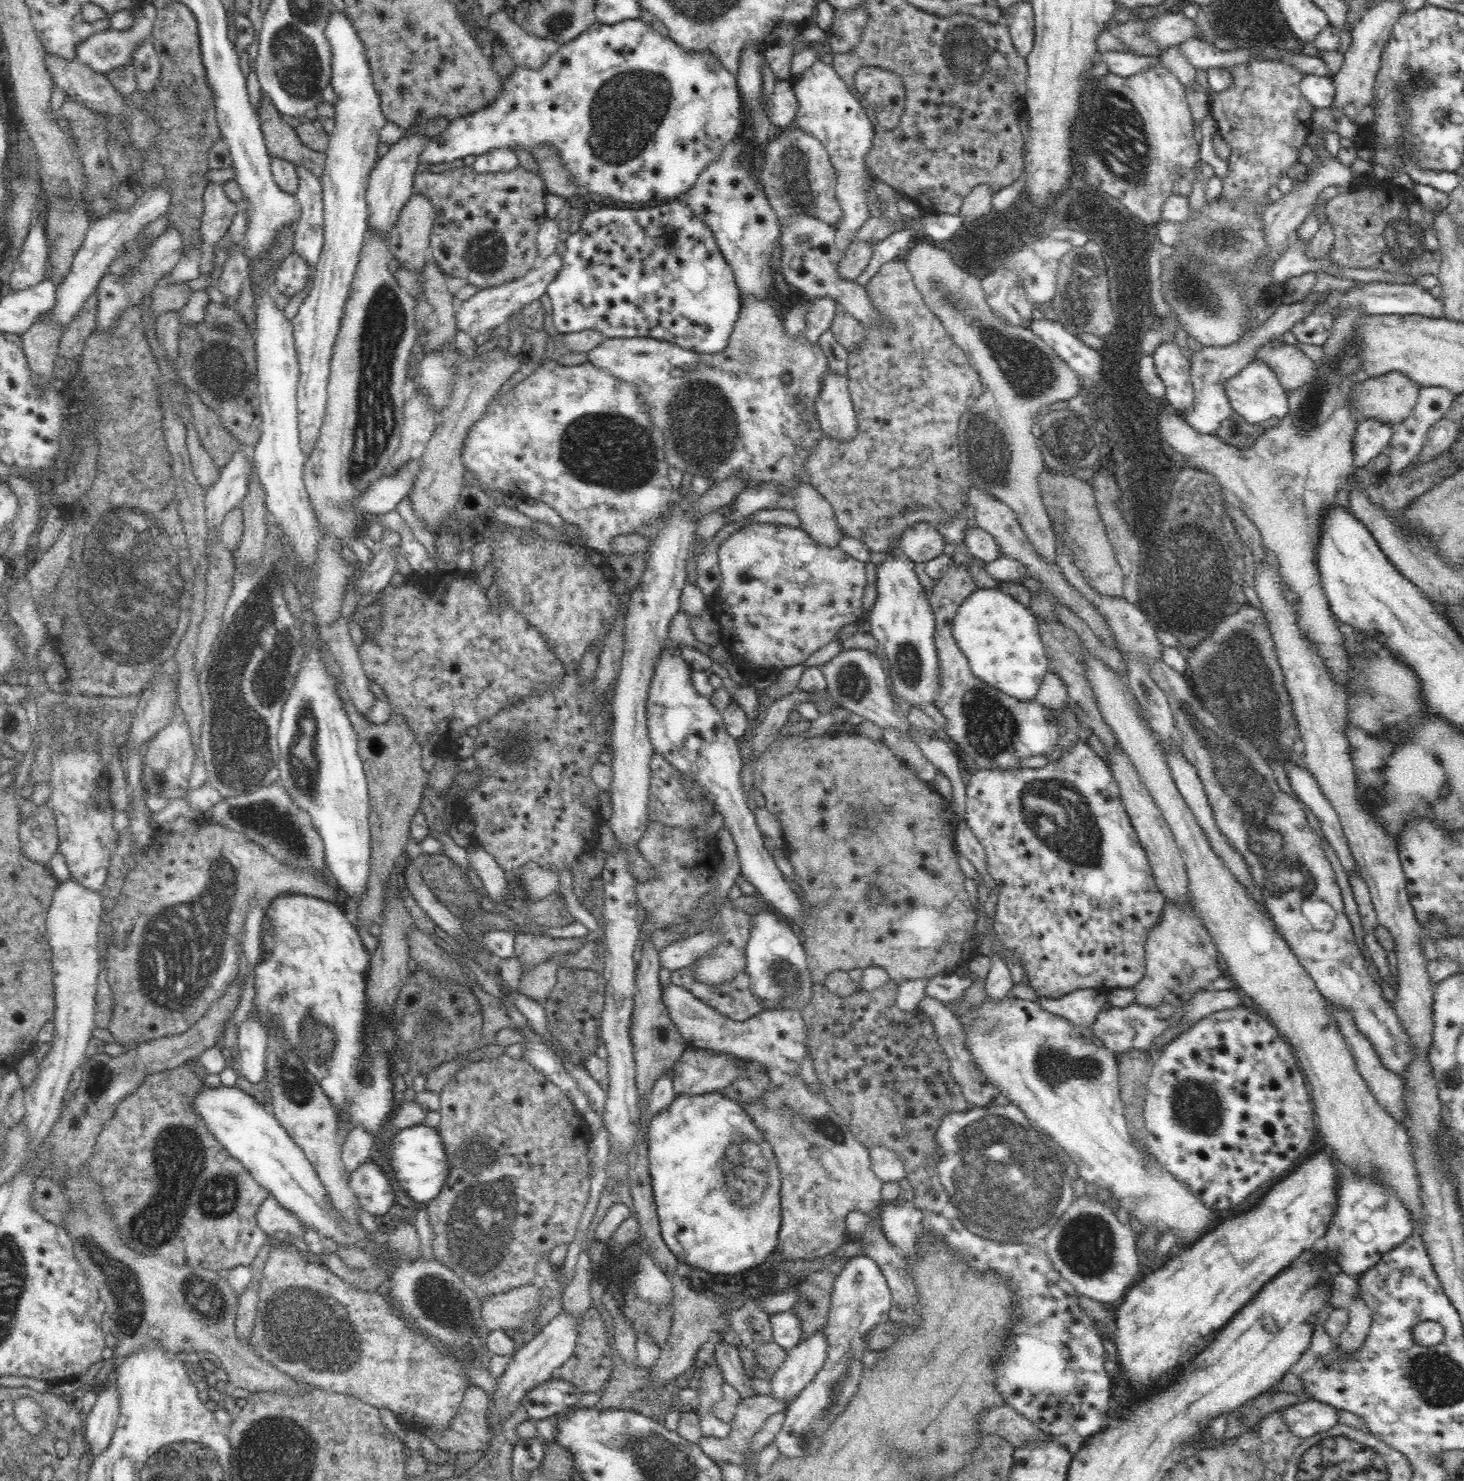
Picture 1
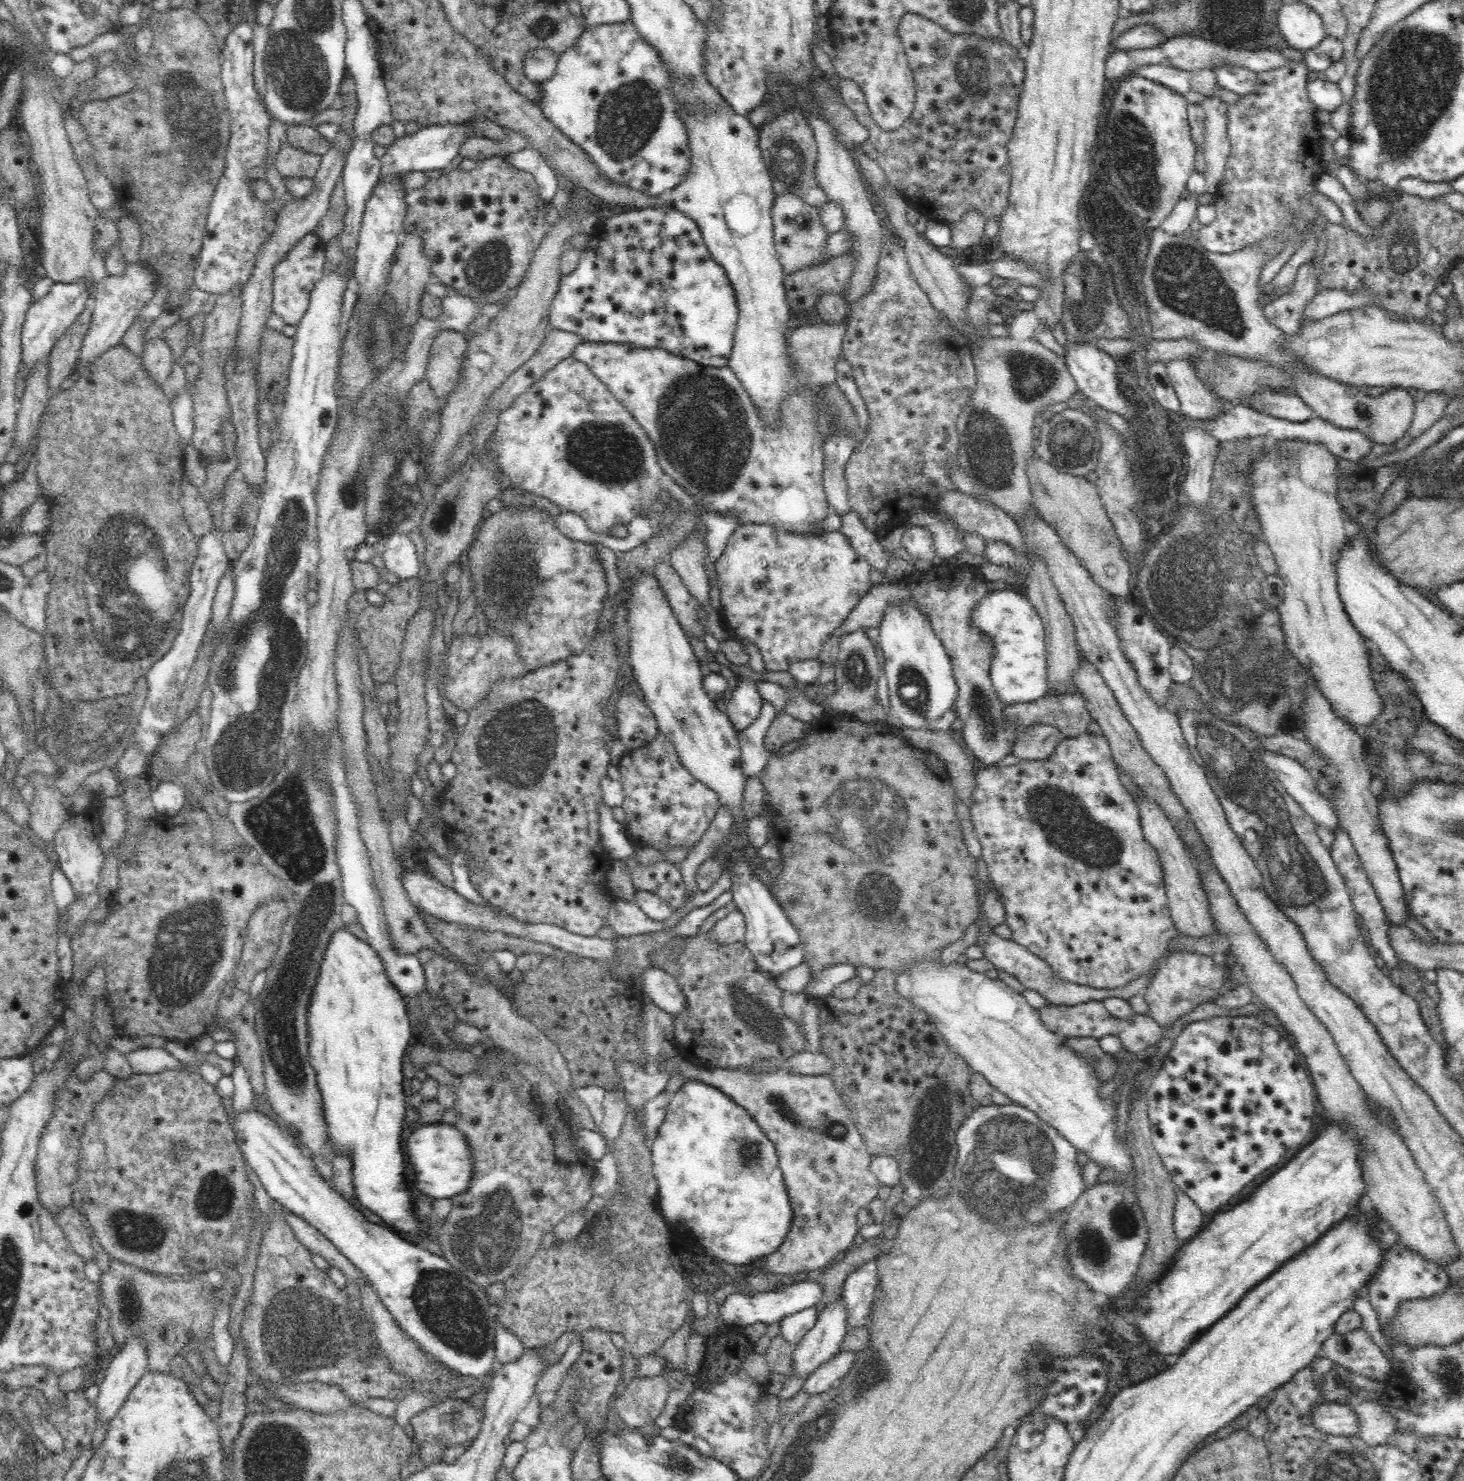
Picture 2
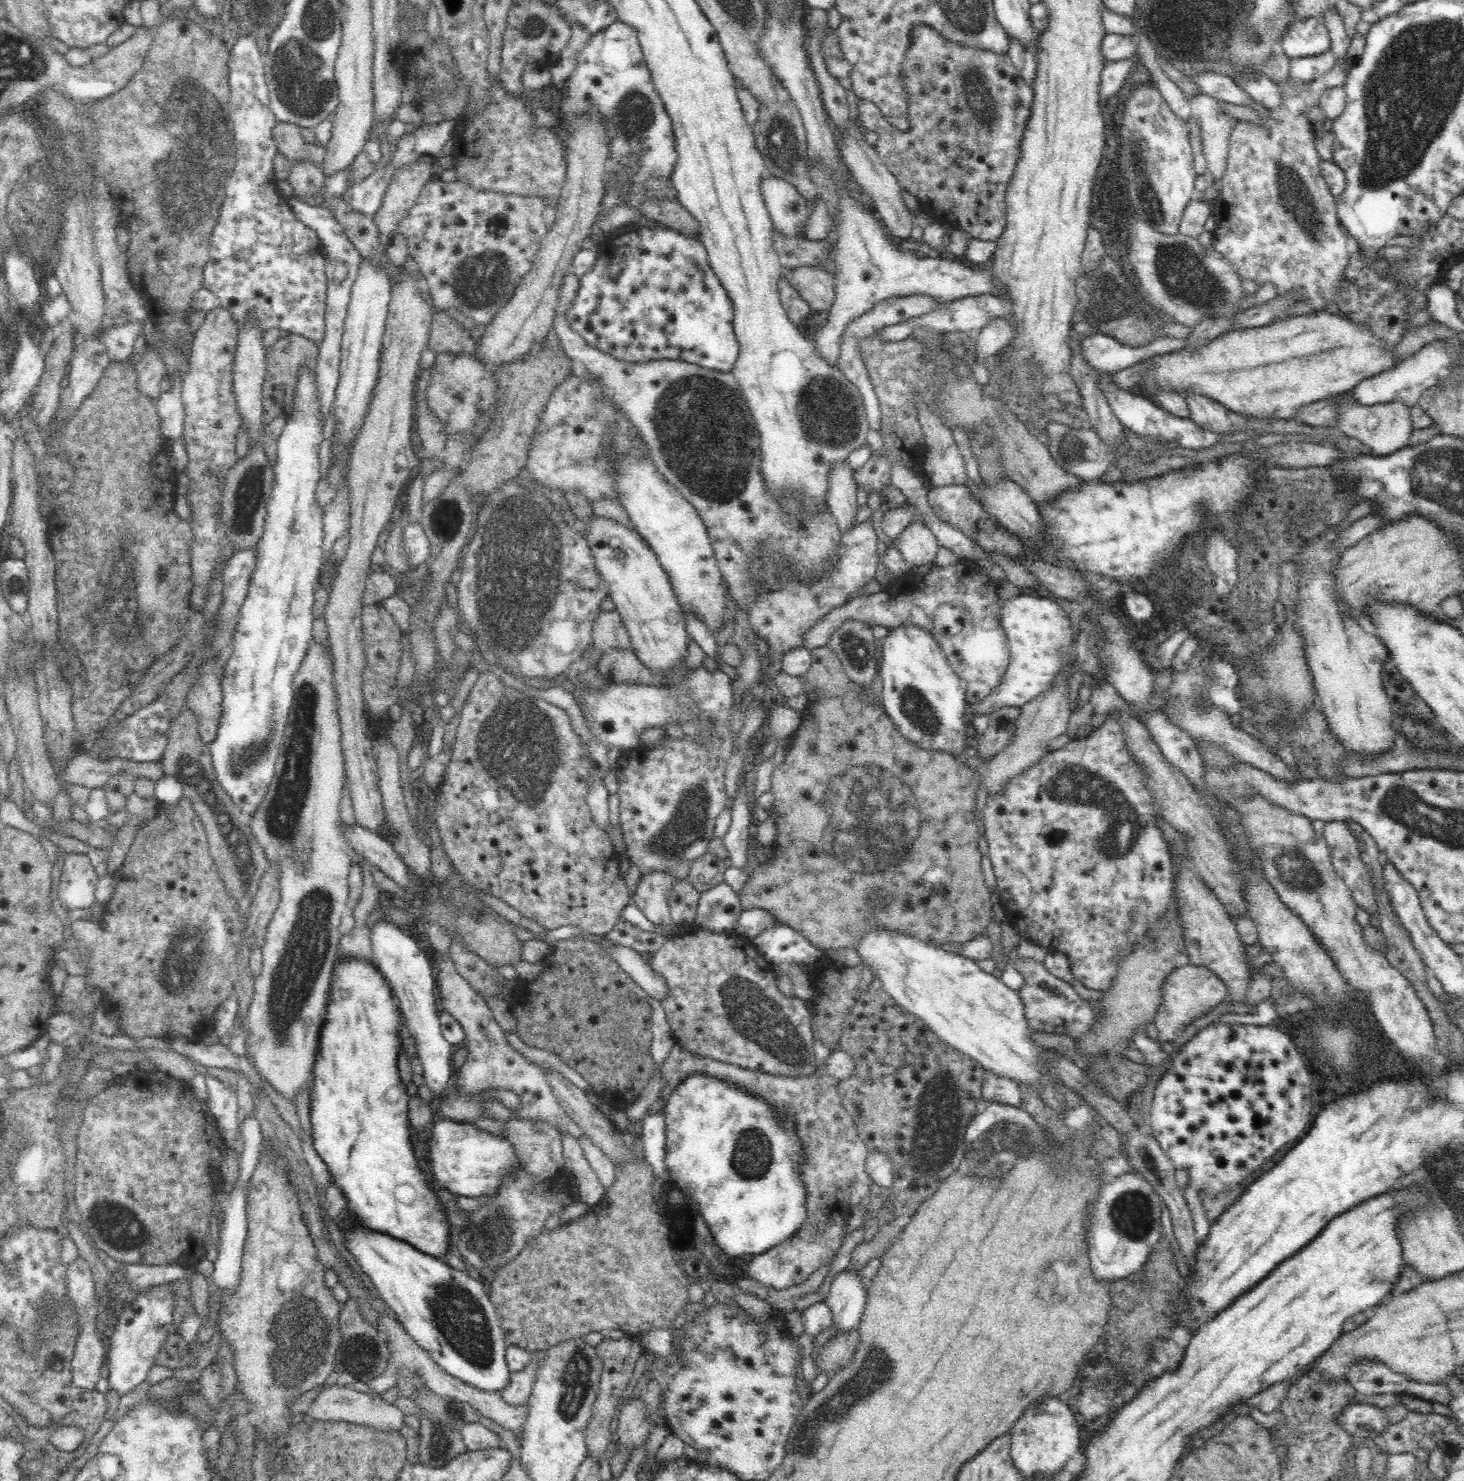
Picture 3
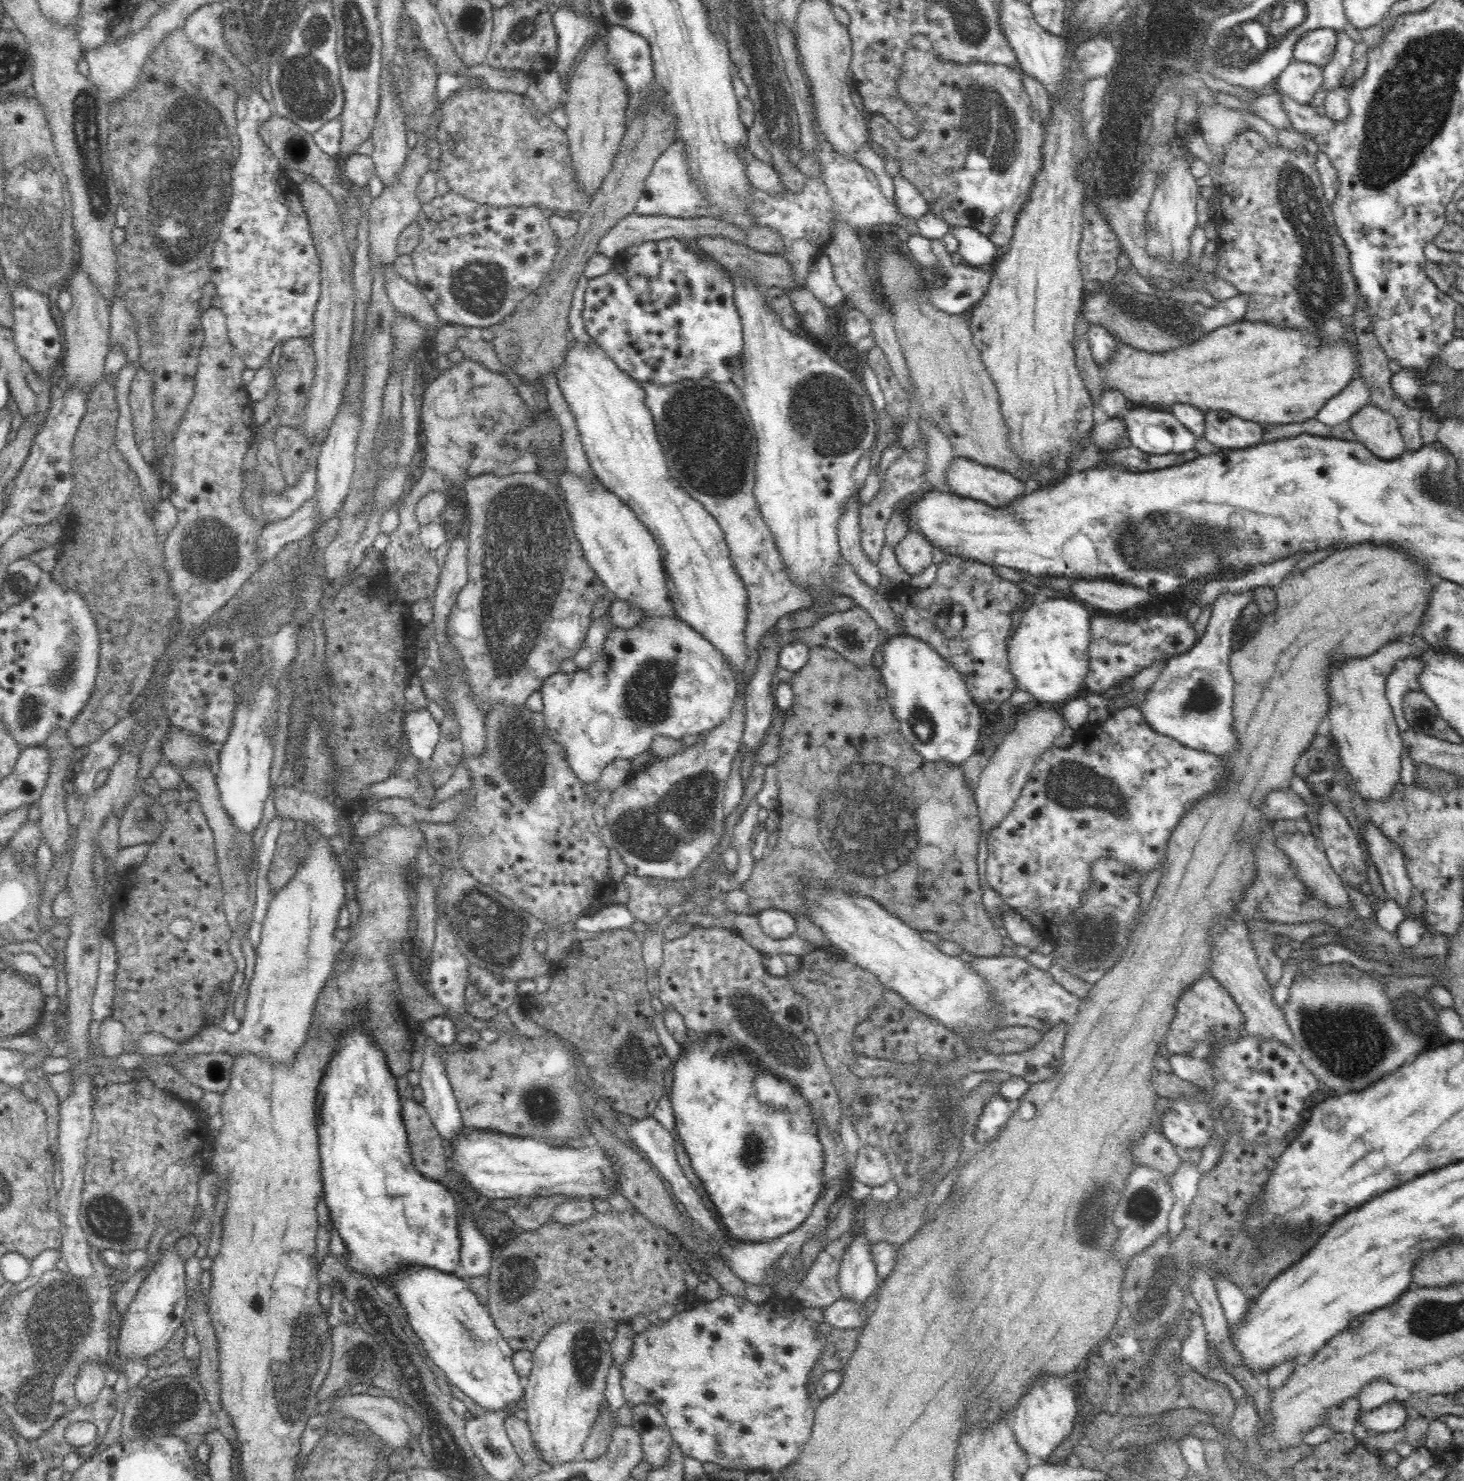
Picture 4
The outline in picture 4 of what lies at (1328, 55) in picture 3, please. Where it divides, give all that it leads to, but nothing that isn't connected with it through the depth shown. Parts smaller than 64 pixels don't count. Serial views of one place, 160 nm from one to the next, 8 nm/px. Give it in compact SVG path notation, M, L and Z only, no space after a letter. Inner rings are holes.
M1294 59L1279 74L1276 88L1294 101L1308 105L1322 84L1322 67Z

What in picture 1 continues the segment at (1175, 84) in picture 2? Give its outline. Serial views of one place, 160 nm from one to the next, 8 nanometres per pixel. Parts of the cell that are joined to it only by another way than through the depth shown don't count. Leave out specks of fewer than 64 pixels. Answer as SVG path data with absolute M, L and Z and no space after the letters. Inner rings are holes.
M1108 50L1097 54L1096 61L1102 61L1108 67L1110 73L1123 77L1138 74L1140 71L1160 63L1160 58L1150 56L1138 56L1132 52L1113 52Z

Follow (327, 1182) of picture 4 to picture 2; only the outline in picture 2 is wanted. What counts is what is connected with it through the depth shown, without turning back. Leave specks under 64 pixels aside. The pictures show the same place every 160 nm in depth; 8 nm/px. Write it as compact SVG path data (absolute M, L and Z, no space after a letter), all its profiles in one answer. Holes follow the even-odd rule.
M345 926L337 928L332 933L331 940L324 951L321 967L318 971L317 983L310 997L307 1025L309 1061L316 1071L318 1088L322 1095L322 1109L324 1109L324 1119L326 1119L326 1125L328 1125L328 1143L330 1143L330 1149L332 1149L334 1156L340 1153L350 1155L350 1161L352 1161L352 1184L355 1190L354 1197L358 1198L358 1202L364 1208L368 1208L368 1210L378 1215L382 1219L382 1224L391 1225L396 1233L404 1232L410 1236L419 1235L421 1232L421 1221L414 1213L412 1196L406 1185L404 1174L405 1160L402 1158L402 1147L400 1146L402 1125L404 1124L406 1112L406 1098L402 1089L402 1079L404 1078L402 1061L404 1060L404 1055L408 1053L408 1049L415 1041L415 1029L408 1015L407 1003L400 991L389 981L378 953L366 941L359 940L358 937L350 933Z

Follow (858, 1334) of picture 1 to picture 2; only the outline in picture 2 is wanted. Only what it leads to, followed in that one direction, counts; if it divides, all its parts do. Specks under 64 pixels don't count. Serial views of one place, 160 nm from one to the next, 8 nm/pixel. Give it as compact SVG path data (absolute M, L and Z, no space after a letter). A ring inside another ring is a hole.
M876 1260L866 1261L863 1266L848 1276L841 1294L845 1304L848 1332L858 1326L868 1324L874 1294L876 1294L879 1285Z

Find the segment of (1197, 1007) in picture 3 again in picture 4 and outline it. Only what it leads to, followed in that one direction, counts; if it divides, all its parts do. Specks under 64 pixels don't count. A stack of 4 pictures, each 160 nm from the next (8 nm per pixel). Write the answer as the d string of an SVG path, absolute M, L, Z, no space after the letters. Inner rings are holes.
M1209 970L1178 997L1176 1007L1176 1014L1163 1038L1171 1053L1200 1056L1211 1066L1212 1046L1216 1046L1221 1039L1233 1041L1244 1034L1240 1031L1240 1024L1245 1022L1244 1014Z

